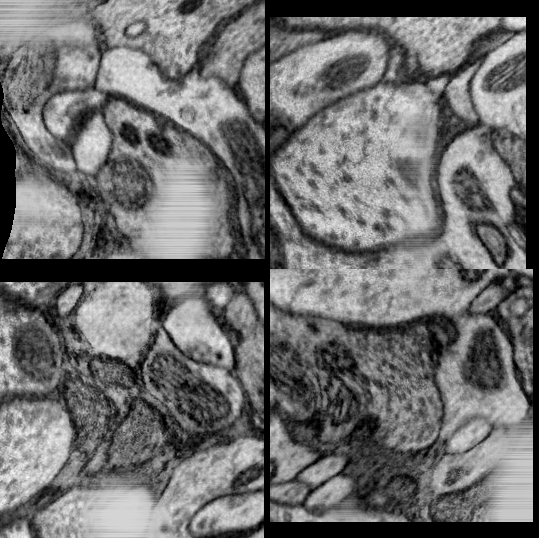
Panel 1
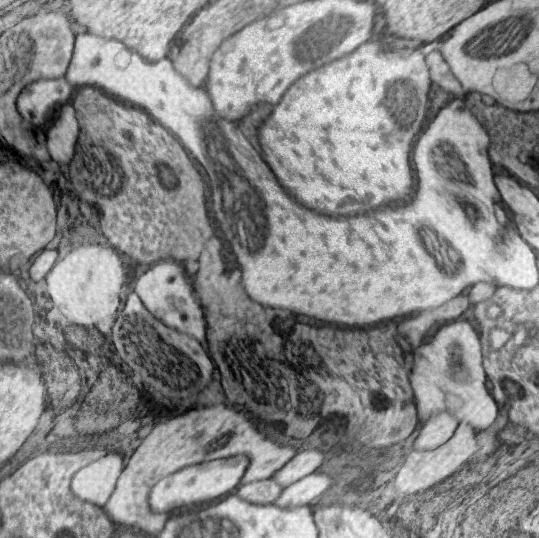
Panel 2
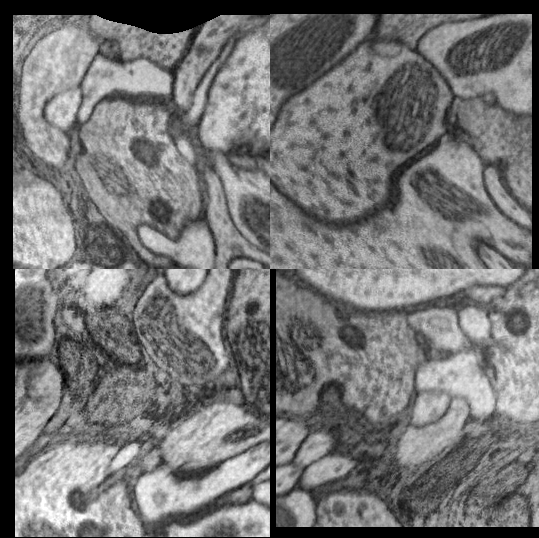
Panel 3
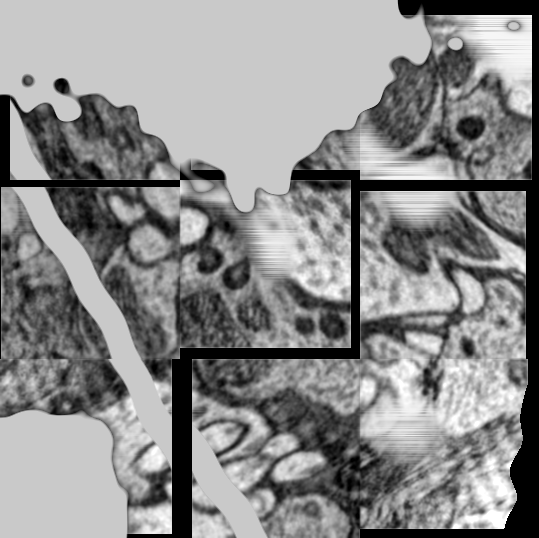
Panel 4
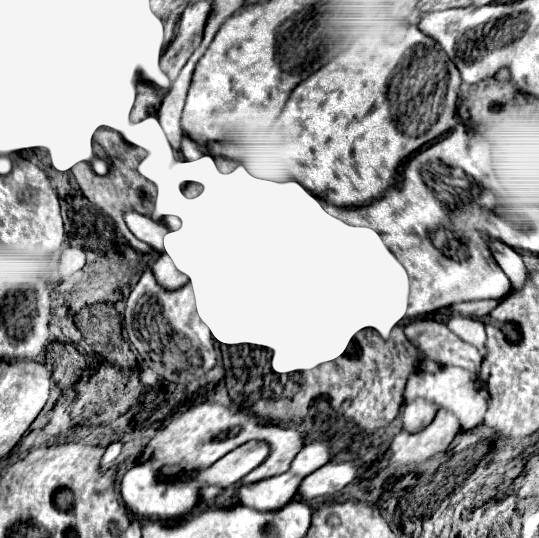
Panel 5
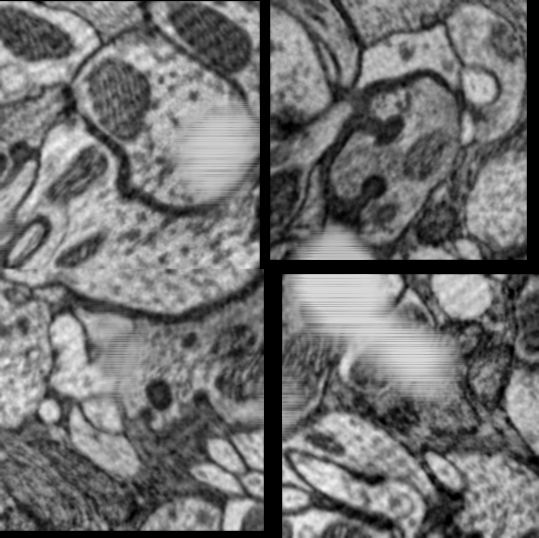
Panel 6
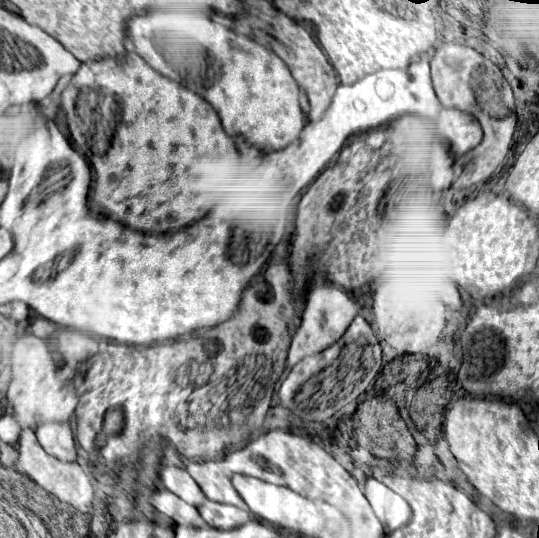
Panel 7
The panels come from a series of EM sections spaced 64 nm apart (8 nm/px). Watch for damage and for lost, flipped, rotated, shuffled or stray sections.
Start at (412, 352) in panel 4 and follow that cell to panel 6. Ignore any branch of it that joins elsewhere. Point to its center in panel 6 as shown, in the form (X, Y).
(102, 328)

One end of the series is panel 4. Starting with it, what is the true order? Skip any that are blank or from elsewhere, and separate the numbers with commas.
4, 5, 3, 6, 7, 2, 1

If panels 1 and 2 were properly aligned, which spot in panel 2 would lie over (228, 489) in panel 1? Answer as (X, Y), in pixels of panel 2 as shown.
(197, 458)

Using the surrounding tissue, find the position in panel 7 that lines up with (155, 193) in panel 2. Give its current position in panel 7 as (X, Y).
(344, 220)

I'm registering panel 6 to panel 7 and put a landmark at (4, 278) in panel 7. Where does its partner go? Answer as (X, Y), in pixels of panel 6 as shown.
(36, 265)

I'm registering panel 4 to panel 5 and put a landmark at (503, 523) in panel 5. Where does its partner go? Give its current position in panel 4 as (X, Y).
(432, 521)

